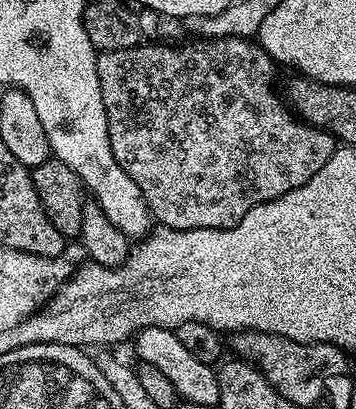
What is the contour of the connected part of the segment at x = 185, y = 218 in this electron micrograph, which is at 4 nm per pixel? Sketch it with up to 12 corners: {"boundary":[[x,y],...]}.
{"boundary":[[252,38],[100,52],[150,216],[234,227],[331,161]]}

